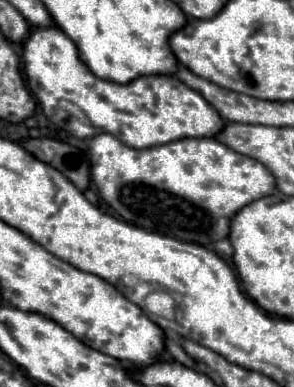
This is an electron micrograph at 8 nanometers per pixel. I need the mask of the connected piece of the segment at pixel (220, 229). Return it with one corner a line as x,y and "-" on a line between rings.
99,133
89,139
91,179
99,195
127,221
147,231
169,235
181,241
211,245
229,235
231,217
247,203
275,191
275,179
259,161
243,157
213,137
185,137
147,149
131,149
111,133

